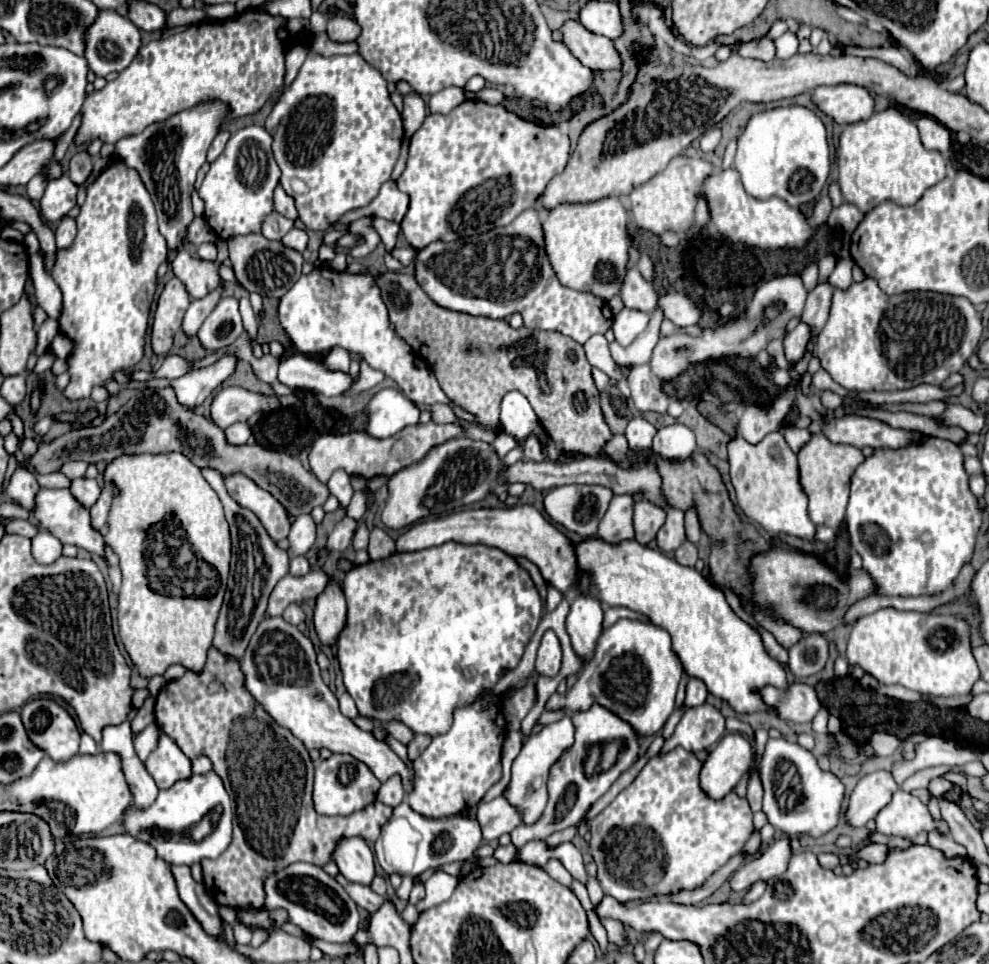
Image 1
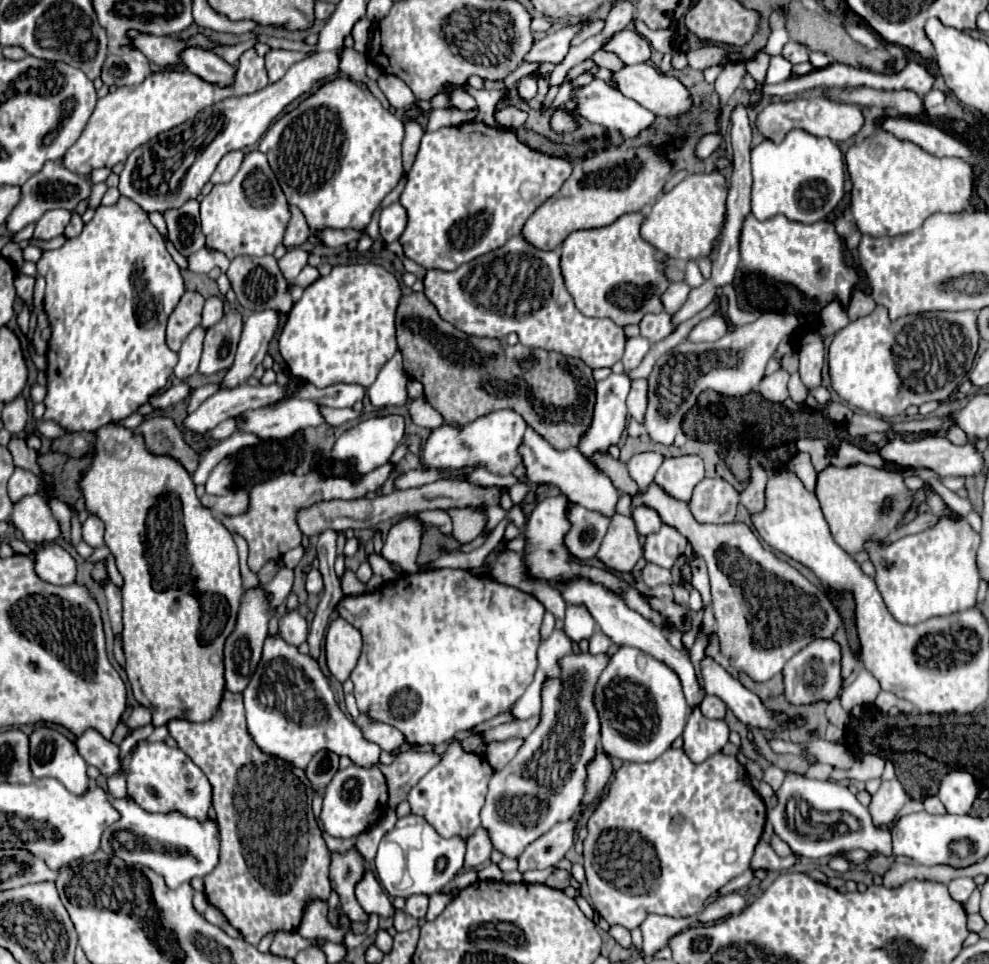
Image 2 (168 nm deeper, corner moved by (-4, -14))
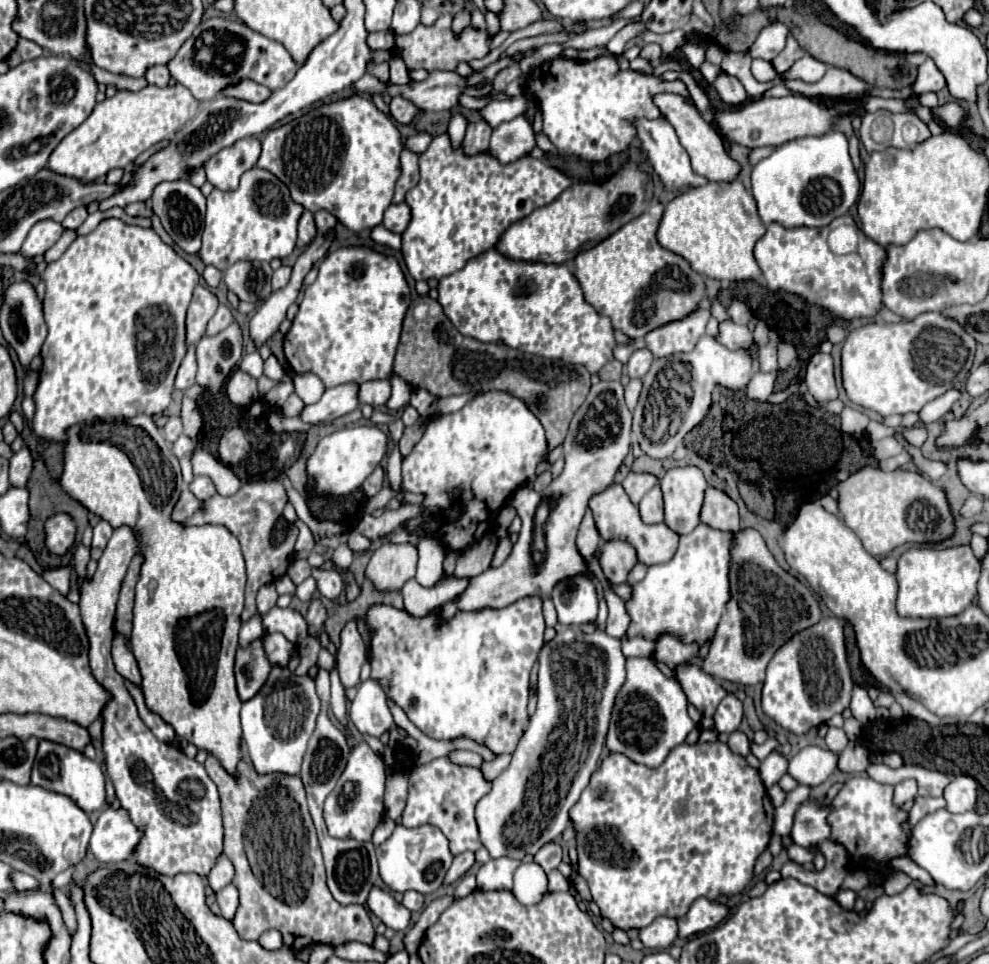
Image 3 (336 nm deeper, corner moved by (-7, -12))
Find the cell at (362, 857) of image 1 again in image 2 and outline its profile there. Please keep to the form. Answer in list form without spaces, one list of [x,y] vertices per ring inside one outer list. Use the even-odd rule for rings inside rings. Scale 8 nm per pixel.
[[[370,870],[364,874],[362,882],[356,886],[356,898],[366,914],[378,914],[384,918],[392,918],[396,912],[386,890],[380,886],[380,882]]]

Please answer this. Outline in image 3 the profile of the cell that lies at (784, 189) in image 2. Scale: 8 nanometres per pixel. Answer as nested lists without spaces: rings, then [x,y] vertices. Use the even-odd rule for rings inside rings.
[[[829,132],[821,138],[803,136],[775,148],[753,166],[751,182],[763,224],[779,222],[785,228],[827,226],[859,198],[859,176],[849,156],[847,138],[841,132]]]

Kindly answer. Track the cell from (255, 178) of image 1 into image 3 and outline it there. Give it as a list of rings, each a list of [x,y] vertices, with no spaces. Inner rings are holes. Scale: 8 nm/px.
[[[253,166],[241,176],[239,188],[231,192],[223,190],[213,190],[207,196],[207,220],[205,220],[205,230],[203,230],[203,246],[199,250],[199,256],[205,264],[217,266],[219,270],[227,270],[231,264],[237,260],[267,260],[271,262],[273,258],[285,258],[293,252],[295,240],[297,240],[297,220],[303,214],[303,206],[297,206],[291,196],[287,186],[273,176],[271,172]]]

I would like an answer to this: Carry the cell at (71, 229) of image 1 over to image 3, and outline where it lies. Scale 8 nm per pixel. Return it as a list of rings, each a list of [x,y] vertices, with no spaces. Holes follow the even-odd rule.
[[[81,206],[81,208],[73,210],[73,212],[69,212],[67,218],[65,218],[61,224],[63,224],[65,228],[69,228],[69,230],[75,230],[75,228],[79,228],[79,226],[85,222],[85,218],[87,218],[87,208]]]

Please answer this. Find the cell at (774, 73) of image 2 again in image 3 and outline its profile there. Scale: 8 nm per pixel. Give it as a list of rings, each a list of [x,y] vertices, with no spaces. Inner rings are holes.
[[[753,60],[751,74],[759,82],[767,82],[767,80],[773,80],[777,76],[777,72],[775,72],[775,68],[773,68],[773,64],[769,60]]]

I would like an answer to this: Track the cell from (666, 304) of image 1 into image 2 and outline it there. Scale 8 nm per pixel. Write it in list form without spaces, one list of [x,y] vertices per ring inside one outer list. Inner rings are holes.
[[[714,314],[712,318],[702,320],[688,336],[692,342],[710,342],[710,340],[720,340],[728,332],[726,318],[722,314]]]

